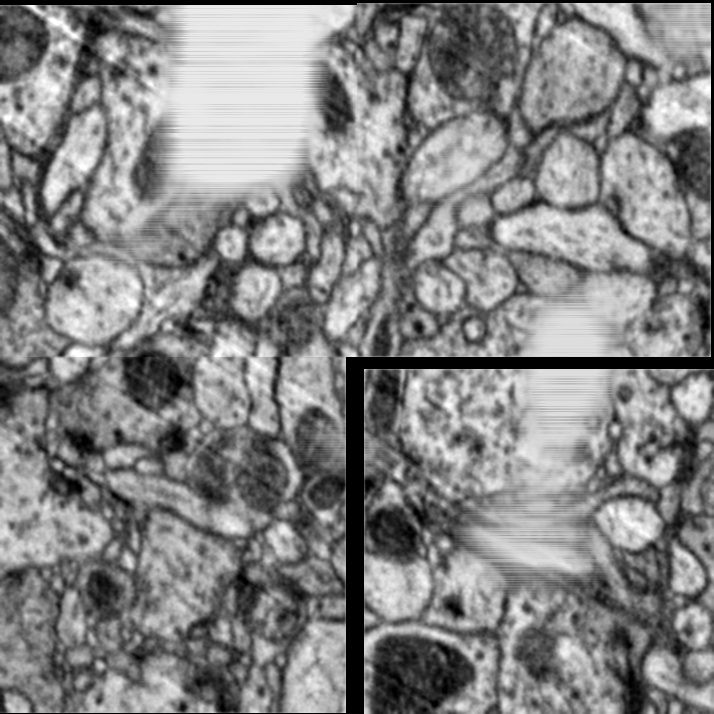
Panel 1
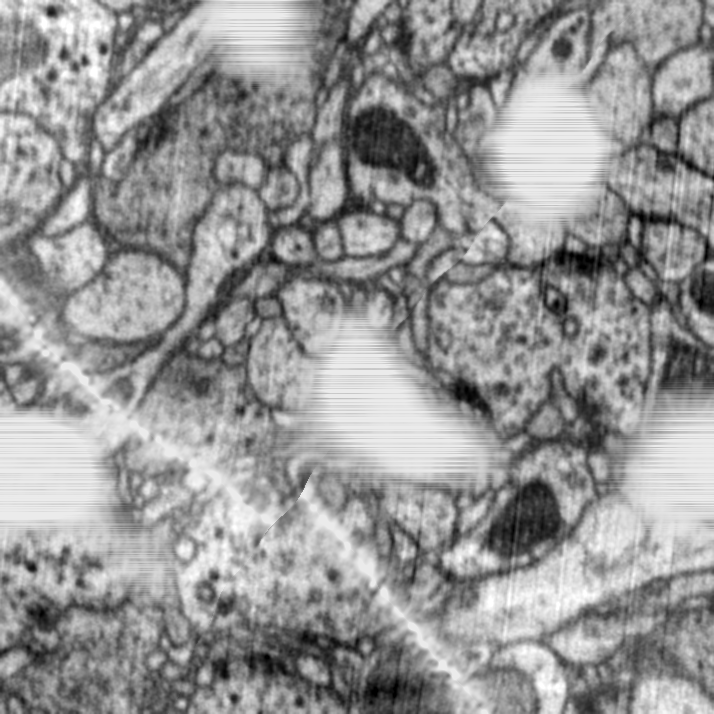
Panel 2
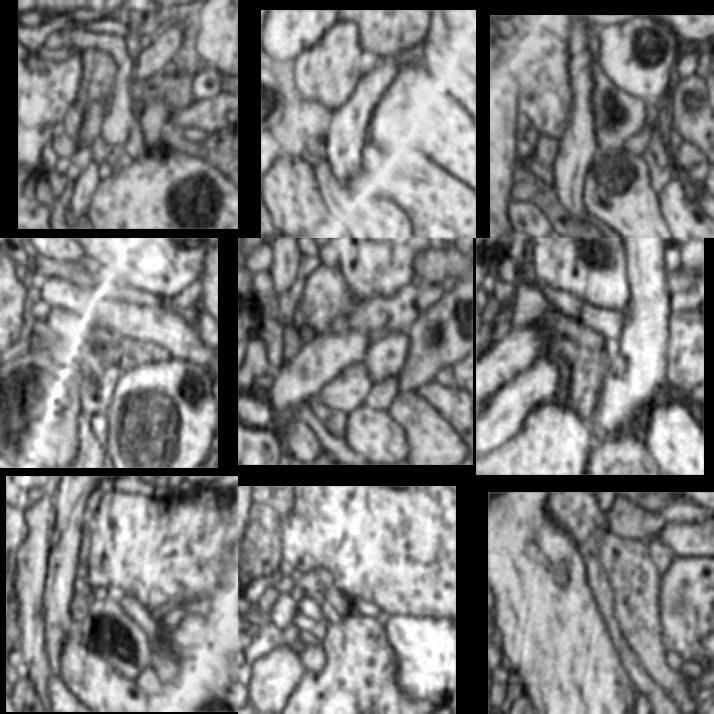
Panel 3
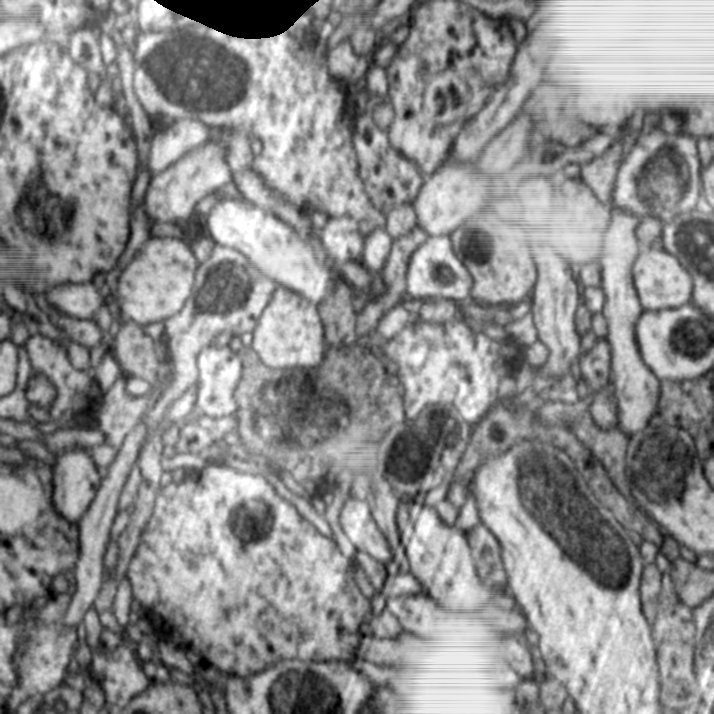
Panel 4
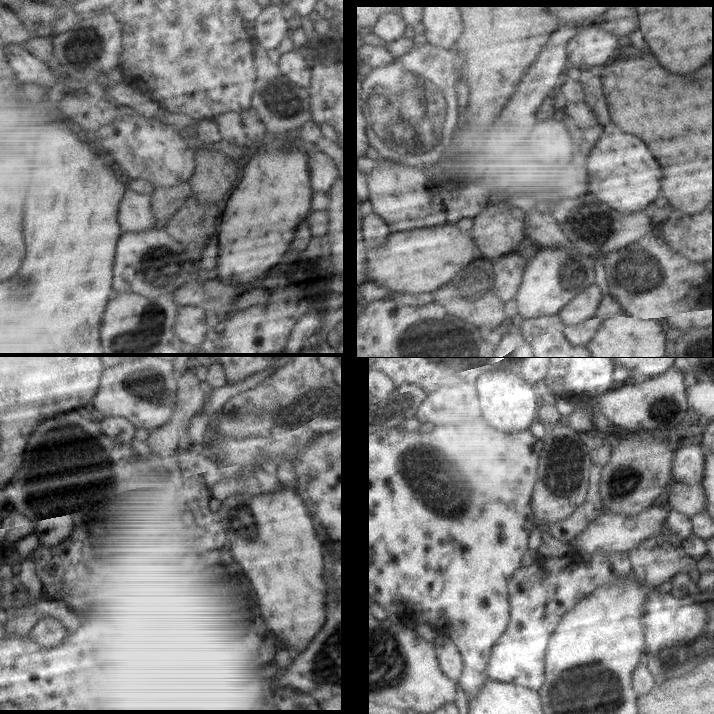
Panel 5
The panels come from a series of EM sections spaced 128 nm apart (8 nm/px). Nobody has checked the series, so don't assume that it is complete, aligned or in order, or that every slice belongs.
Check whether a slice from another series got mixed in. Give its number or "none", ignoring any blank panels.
5

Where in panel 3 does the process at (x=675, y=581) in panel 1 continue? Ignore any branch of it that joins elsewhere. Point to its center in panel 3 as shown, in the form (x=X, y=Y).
(x=696, y=234)

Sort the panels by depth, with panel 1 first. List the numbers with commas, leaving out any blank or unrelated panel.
1, 2, 3, 4

